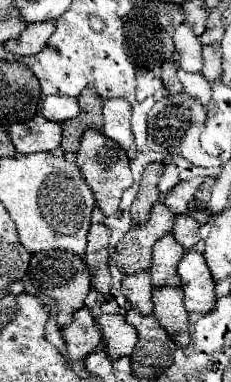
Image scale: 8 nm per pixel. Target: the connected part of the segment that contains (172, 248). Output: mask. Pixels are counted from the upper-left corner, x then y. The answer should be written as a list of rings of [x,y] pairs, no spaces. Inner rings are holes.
[[[171,233],[161,237],[153,247],[153,263],[151,263],[151,281],[155,287],[165,285],[181,285],[177,275],[177,263],[185,255],[185,249],[175,241]]]

